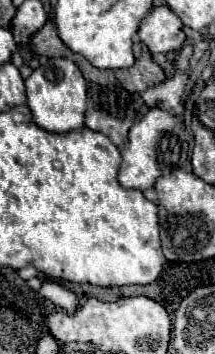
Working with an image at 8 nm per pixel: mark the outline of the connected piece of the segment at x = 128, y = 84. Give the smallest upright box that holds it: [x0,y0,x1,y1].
[114,42,166,92]

